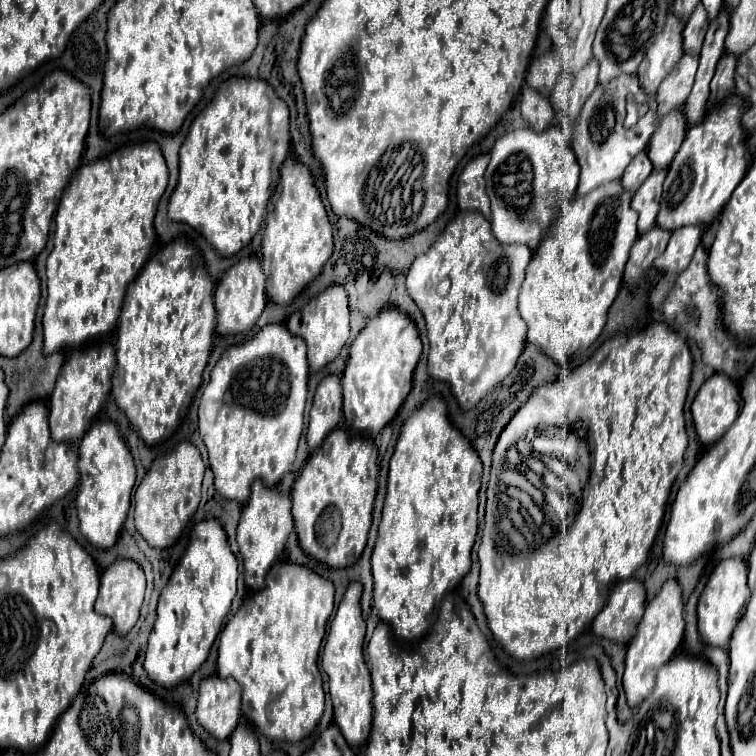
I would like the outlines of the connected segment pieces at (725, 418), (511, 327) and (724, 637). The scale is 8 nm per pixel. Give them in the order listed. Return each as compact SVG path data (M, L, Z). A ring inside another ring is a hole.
M723 373L711 375L699 389L691 411L697 437L703 445L721 439L737 419L741 395L737 385Z
M461 211L457 215L457 219L453 219L445 231L437 237L437 241L429 247L429 251L421 257L417 257L413 261L413 265L409 267L409 273L407 273L407 293L409 297L417 303L417 307L421 309L425 321L427 321L427 337L429 337L429 363L427 363L427 373L433 377L433 379L439 379L439 381L447 381L451 385L451 391L453 395L457 397L459 405L463 411L467 409L473 409L473 405L477 405L495 385L499 385L511 371L513 371L513 365L517 363L523 347L525 347L525 335L527 335L527 325L525 321L521 319L519 315L519 309L517 309L517 303L519 303L519 291L521 291L521 283L525 279L525 271L527 271L527 265L531 261L531 255L533 251L527 247L527 245L501 245L495 235L493 235L493 229L491 229L491 223L481 217L481 213L477 211Z
M737 557L721 561L713 569L713 573L709 575L709 581L707 581L707 585L705 585L703 593L701 593L699 605L697 605L701 641L705 645L727 649L731 633L733 633L735 625L739 623L741 615L745 613L749 597L751 597L751 591L747 587L747 563L741 561L741 559L737 559Z

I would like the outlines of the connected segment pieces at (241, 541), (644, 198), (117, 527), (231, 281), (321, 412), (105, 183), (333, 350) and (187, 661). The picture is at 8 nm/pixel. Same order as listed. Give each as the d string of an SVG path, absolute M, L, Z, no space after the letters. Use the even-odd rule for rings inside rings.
M253 481L253 493L249 503L245 505L239 525L237 525L237 545L243 557L245 567L245 585L251 591L259 591L265 587L265 575L271 565L281 555L289 533L293 531L293 517L291 517L291 501L277 489L269 489L261 485L261 481Z
M653 169L653 173L647 177L641 189L637 189L637 193L633 195L631 207L639 213L639 233L641 235L647 233L651 227L655 227L663 181L665 181L665 171Z
M97 421L79 443L79 489L77 517L81 533L99 549L111 549L119 539L135 487L135 463L113 421Z
M245 257L237 265L233 265L219 281L215 289L215 309L217 309L217 333L223 337L241 335L255 327L267 305L265 295L265 275L261 269L261 261L257 257Z
M327 375L313 397L313 407L309 411L309 429L307 429L307 445L309 451L315 451L325 437L339 425L343 413L343 395L341 381L337 375Z
M157 143L125 145L103 159L83 165L67 185L53 233L53 251L47 259L47 303L43 315L45 347L43 353L53 355L69 345L81 345L89 337L115 329L127 285L145 265L155 241L153 219L157 203L167 187L167 165Z
M337 285L337 287L323 291L315 299L311 299L301 311L297 311L289 317L287 329L293 335L305 339L305 343L307 343L307 363L309 363L311 371L319 371L327 363L335 361L339 351L343 349L345 341L349 339L349 305L347 305L345 289L341 289Z
M217 519L197 523L183 559L175 567L167 587L161 591L161 597L159 597L157 621L149 635L147 653L143 659L143 667L151 681L155 681L161 687L171 689L171 687L177 687L179 683L187 681L205 663L209 649L211 649L215 637L219 635L221 625L231 609L231 601L235 597L235 583L237 583L237 559L229 549L227 535L225 535L221 523Z

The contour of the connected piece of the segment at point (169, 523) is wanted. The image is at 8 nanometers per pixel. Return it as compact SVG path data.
M189 441L179 443L175 451L151 465L145 479L135 491L135 527L151 547L167 549L179 541L183 529L199 507L203 475L205 465L201 453Z

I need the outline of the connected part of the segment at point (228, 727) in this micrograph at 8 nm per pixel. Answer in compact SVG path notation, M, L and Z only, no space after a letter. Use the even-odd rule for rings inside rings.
M211 675L201 681L197 721L215 739L229 739L241 717L241 687L233 679Z

